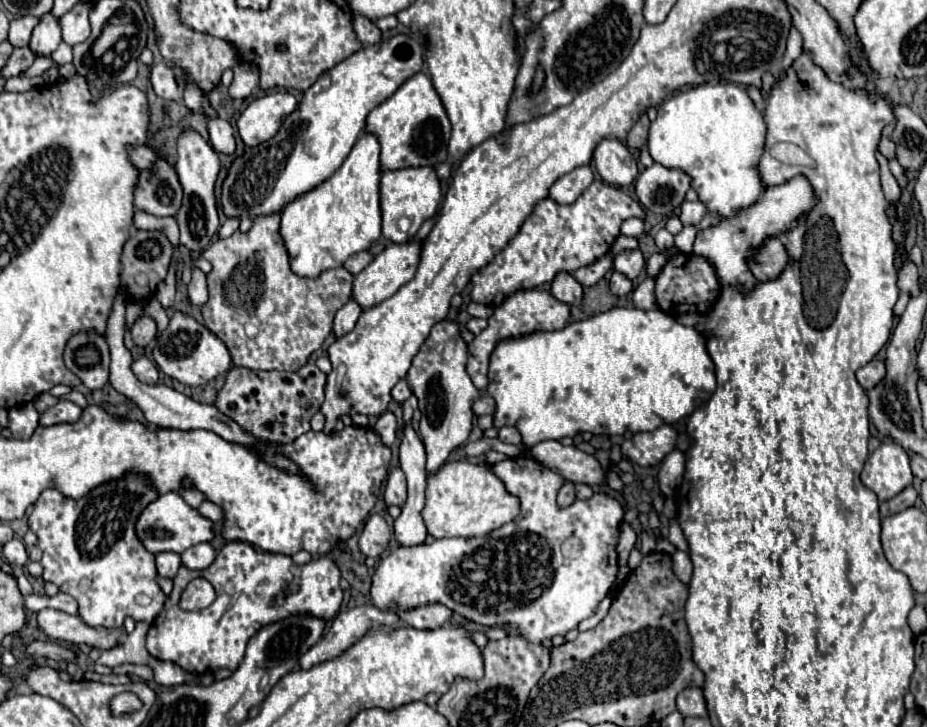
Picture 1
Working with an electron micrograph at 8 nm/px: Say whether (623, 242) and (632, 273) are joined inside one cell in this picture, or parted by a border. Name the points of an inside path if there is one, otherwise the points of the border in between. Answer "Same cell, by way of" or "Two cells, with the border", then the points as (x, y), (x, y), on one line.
Two cells, with the border (614, 255), (621, 254), (621, 252), (628, 252), (638, 249)

